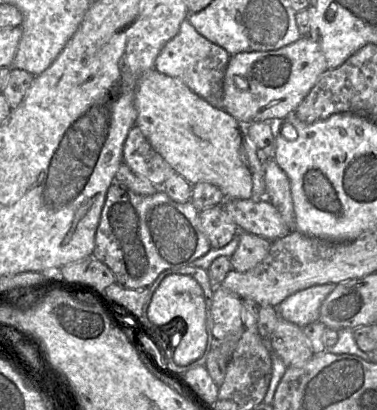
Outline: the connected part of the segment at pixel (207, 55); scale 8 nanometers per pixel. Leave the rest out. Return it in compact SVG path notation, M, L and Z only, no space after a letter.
M185 19L179 32L162 48L155 60L154 69L183 81L194 93L218 109L224 109L223 81L230 54L209 41Z

